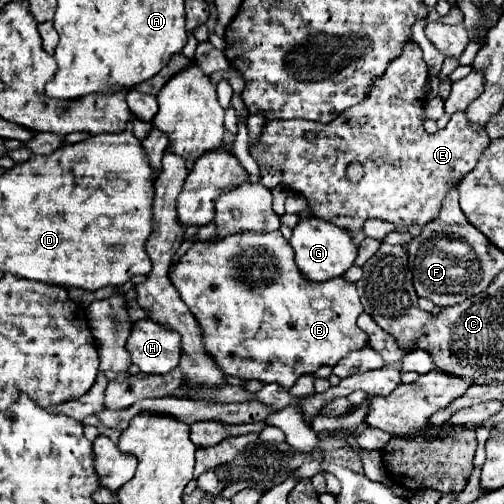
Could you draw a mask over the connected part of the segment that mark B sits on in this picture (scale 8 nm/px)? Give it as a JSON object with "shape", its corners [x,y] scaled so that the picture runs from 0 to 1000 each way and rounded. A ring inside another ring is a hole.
{"shape":[[[552,456],[532,464],[484,460],[440,476],[389,480],[357,520],[341,528],[337,556],[397,643],[409,698],[433,718],[444,742],[480,754],[552,758],[575,774],[595,746],[619,742],[635,726],[667,726],[690,698],[730,683],[726,659],[706,647],[706,631],[722,619],[706,563],[690,563],[683,552],[659,552],[651,560],[603,556],[583,524],[579,488]]]}

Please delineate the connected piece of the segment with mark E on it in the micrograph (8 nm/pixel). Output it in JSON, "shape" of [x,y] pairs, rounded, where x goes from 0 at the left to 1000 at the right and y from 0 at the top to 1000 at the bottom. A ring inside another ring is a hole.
{"shape":[[[813,83],[802,91],[798,111],[774,123],[762,155],[746,163],[746,175],[722,202],[683,218],[655,246],[611,242],[611,238],[540,238],[524,246],[516,286],[500,290],[496,306],[508,313],[516,329],[556,333],[560,361],[575,377],[599,385],[611,397],[619,413],[619,429],[655,437],[671,452],[690,456],[706,488],[714,488],[714,480],[726,472],[722,440],[734,433],[754,433],[786,448],[829,444],[833,452],[841,452],[841,444],[865,437],[881,389],[893,381],[897,369],[909,369],[929,341],[937,341],[937,333],[952,313],[952,302],[960,302],[960,294],[972,286],[972,274],[960,258],[948,262],[944,254],[933,254],[921,222],[897,226],[881,258],[869,258],[865,266],[849,266],[833,234],[845,198],[845,183],[841,183],[845,159],[849,159],[849,131],[837,119],[837,99],[825,83]],[[607,262],[623,262],[627,278],[607,278],[603,274]],[[694,321],[714,321],[722,329],[722,349],[710,365],[698,365],[687,353],[687,333]]]}

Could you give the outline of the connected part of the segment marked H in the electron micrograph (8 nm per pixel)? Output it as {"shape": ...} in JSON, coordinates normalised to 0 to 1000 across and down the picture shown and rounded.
{"shape":[[[298,631],[274,635],[254,675],[254,698],[262,722],[286,742],[333,742],[357,714],[357,667]]]}

